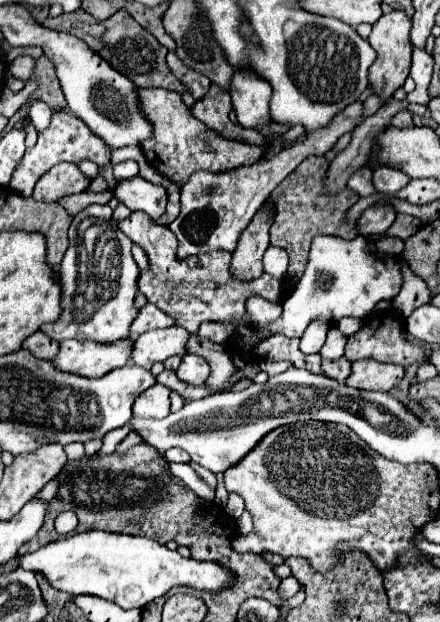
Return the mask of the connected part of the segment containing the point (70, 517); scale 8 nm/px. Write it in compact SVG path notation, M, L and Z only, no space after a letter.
M66 511L61 513L55 520L55 530L60 536L71 534L78 525L78 519L74 512Z

